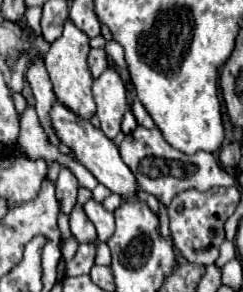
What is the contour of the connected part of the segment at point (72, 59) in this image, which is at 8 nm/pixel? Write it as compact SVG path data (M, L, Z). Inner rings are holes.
M67 20L61 38L57 38L51 44L51 50L45 56L45 68L47 68L47 74L53 84L57 100L63 106L67 106L73 114L79 114L79 118L83 118L83 120L91 120L95 114L95 102L91 96L93 76L87 66L87 52L89 52L89 38L79 28L75 28L75 24L71 20Z

